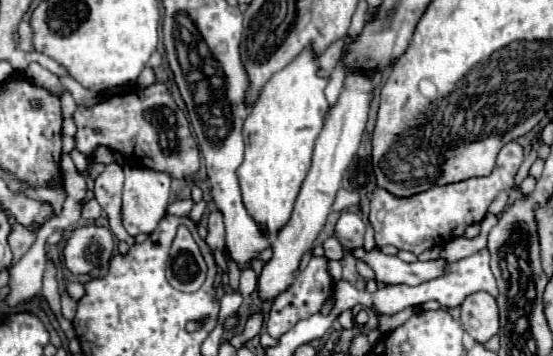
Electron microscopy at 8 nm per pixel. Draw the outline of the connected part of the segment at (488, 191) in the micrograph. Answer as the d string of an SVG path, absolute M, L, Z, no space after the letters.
M514 140L514 142L508 142L500 150L496 168L492 170L490 176L468 178L468 180L444 184L444 186L432 186L430 190L412 194L408 198L400 198L400 196L390 194L388 190L376 188L370 202L370 216L368 216L374 226L376 246L392 244L398 250L408 250L418 256L420 252L428 248L444 246L450 240L462 236L470 224L482 222L482 218L488 212L490 202L496 198L500 190L512 190L514 176L522 162L524 162L524 150Z

